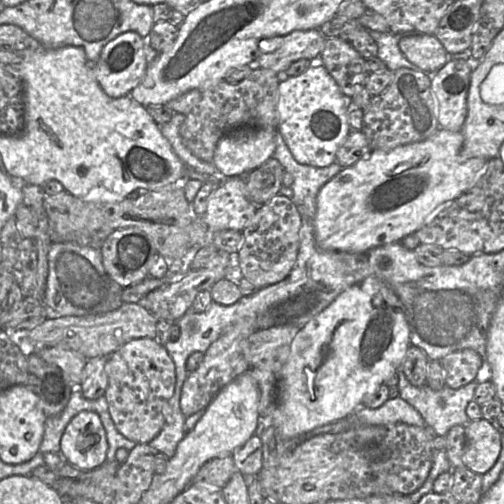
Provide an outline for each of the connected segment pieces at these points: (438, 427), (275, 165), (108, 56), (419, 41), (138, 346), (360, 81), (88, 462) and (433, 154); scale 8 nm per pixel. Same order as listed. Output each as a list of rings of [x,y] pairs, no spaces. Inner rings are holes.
[[[399,370],[397,374],[399,396],[420,413],[426,427],[434,435],[445,436],[453,426],[466,425],[470,421],[466,414],[466,408],[469,402],[473,400],[474,392],[479,384],[476,380],[459,389],[452,389],[445,385],[441,390],[434,391],[428,385],[422,387],[412,385],[402,370]]]
[[[271,157],[258,168],[240,177],[244,178],[252,201],[261,206],[279,194],[284,173],[285,169],[280,162]]]
[[[128,31],[103,47],[93,72],[102,90],[111,98],[119,98],[140,83],[147,66],[143,38]]]
[[[402,35],[399,47],[407,60],[427,74],[434,74],[449,61],[450,54],[434,35]]]
[[[132,339],[107,357],[108,385],[104,396],[117,430],[140,444],[149,443],[163,428],[169,414],[169,400],[175,390],[175,365],[163,345],[155,339]]]
[[[326,38],[318,62],[326,68],[349,100],[361,91],[369,77],[366,60],[350,43],[338,38]]]
[[[83,410],[67,424],[60,440],[60,453],[81,470],[92,470],[106,461],[108,442],[99,415]]]
[[[438,129],[425,140],[401,145],[391,150],[372,150],[366,158],[342,168],[325,183],[316,198],[314,235],[324,250],[361,253],[366,250],[399,242],[414,234],[423,225],[449,207],[476,182],[488,160],[464,158],[460,155],[463,133]]]

